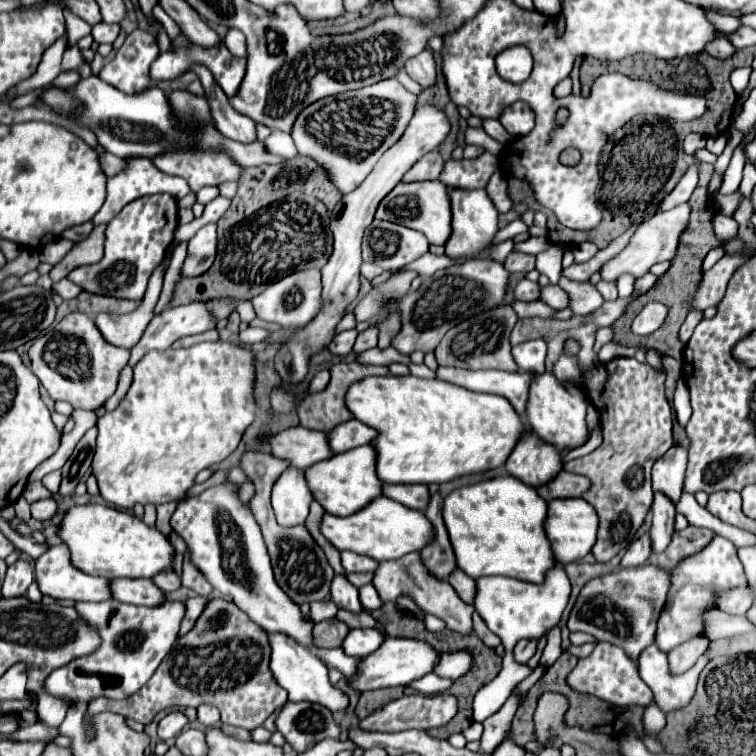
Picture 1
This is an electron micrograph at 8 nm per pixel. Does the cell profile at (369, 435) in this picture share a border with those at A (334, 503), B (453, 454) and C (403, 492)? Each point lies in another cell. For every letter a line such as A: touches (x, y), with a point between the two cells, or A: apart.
A: touches (354, 448)
B: touches (369, 426)
C: apart

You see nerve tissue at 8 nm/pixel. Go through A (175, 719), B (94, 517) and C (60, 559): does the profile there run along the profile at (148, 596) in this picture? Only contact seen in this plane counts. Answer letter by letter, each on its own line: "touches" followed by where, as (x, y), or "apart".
A: apart
B: touches (131, 578)
C: touches (110, 589)

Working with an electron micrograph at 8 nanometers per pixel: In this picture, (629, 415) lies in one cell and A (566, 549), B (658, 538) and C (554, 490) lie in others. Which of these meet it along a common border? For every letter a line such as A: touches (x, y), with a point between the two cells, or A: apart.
A: touches (598, 519)
B: touches (652, 502)
C: touches (582, 475)

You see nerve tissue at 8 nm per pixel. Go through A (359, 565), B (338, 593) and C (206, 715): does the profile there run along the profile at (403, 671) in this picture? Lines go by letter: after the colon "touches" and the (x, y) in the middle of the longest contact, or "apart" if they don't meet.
A: apart
B: apart
C: apart

